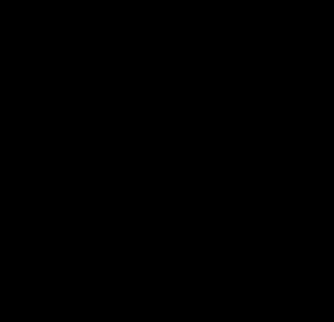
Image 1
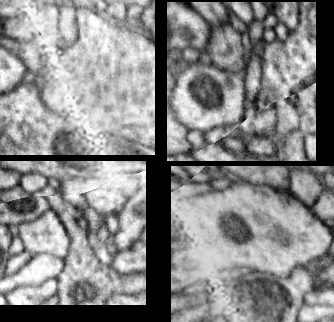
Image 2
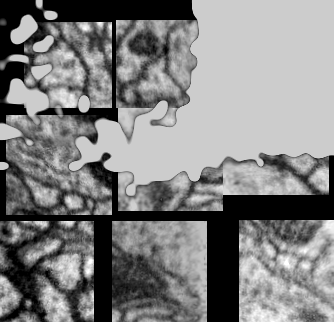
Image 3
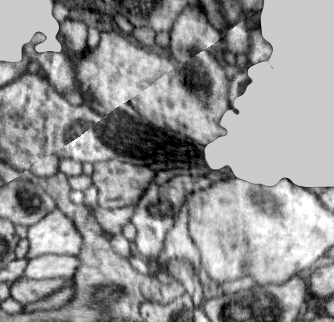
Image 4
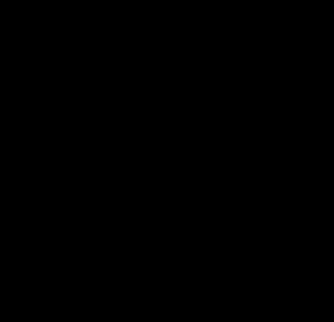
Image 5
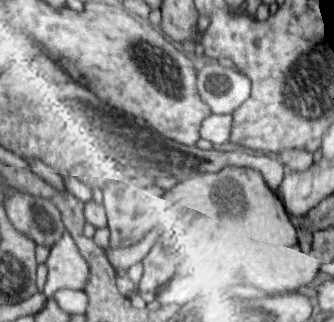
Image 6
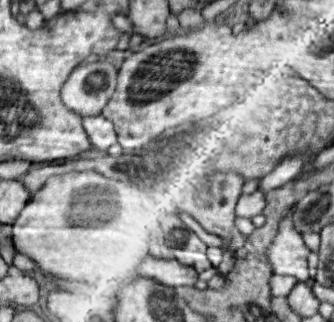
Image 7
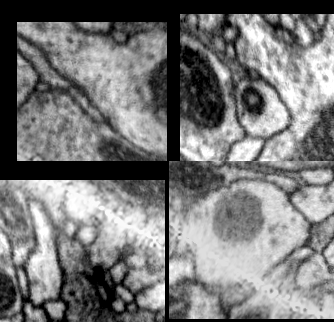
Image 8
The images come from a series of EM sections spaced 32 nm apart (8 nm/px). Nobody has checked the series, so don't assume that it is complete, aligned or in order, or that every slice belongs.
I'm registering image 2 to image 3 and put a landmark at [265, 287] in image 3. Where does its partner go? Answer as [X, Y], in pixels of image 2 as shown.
[100, 35]

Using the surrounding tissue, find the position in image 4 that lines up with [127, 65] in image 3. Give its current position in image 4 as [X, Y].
[146, 233]

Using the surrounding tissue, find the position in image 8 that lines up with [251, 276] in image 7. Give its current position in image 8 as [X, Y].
[85, 298]

